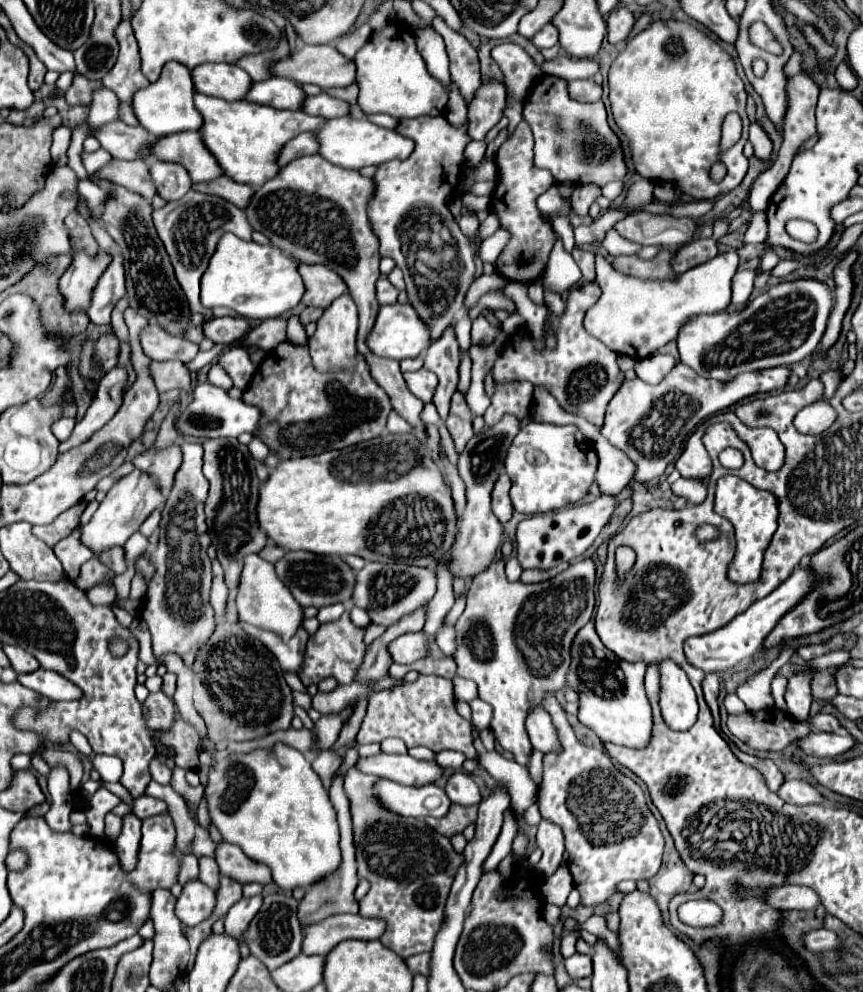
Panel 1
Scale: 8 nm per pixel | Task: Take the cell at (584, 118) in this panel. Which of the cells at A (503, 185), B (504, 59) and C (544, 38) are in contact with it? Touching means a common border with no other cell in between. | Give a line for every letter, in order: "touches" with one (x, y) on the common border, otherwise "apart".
A: touches (533, 153)
B: touches (528, 95)
C: apart

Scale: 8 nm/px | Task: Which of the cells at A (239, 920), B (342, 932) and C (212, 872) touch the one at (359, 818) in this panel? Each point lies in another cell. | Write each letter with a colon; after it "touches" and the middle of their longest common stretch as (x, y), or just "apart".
A: apart
B: touches (376, 917)
C: apart

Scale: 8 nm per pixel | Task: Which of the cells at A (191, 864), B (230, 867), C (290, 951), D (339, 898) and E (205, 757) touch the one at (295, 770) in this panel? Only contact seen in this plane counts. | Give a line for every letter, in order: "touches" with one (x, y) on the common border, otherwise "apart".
A: apart
B: touches (251, 858)
C: touches (285, 891)
D: touches (339, 842)
E: touches (208, 777)

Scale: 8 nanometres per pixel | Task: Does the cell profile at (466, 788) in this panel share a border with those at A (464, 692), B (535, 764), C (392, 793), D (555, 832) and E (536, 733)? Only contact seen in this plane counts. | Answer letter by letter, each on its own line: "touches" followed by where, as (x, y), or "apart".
A: apart
B: apart
C: touches (447, 796)
D: apart
E: apart

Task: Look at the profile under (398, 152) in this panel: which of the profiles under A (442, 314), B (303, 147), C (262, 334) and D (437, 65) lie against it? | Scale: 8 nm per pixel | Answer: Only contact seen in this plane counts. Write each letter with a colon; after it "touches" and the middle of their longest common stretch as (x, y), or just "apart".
A: touches (404, 158)
B: touches (316, 141)
C: apart
D: apart

